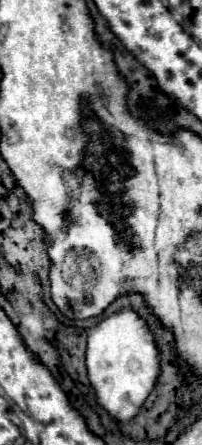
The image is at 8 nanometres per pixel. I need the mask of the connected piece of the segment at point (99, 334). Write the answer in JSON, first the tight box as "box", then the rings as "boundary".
{"box":[86,309,160,423],"boundary":[[[122,309],[90,329],[86,369],[96,403],[118,423],[130,423],[140,413],[140,407],[154,389],[160,373],[154,335],[134,311]]]}

